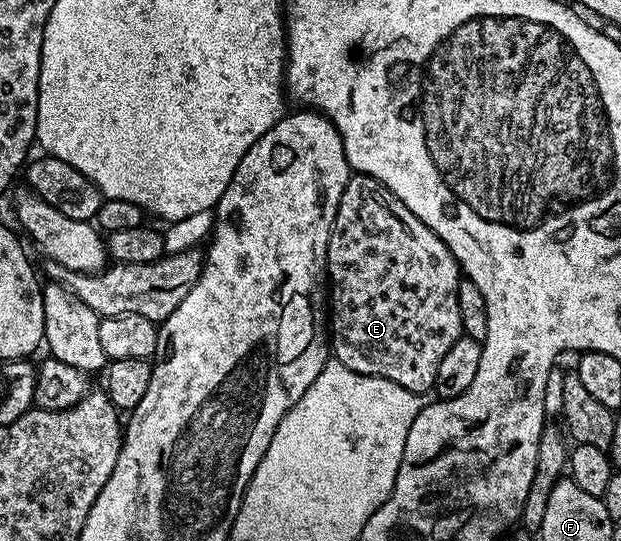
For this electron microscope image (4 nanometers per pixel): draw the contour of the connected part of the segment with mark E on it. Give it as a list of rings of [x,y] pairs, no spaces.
[[[353,173],[347,187],[343,187],[343,195],[339,199],[339,211],[335,211],[335,223],[331,227],[331,235],[327,243],[325,267],[328,288],[329,285],[333,288],[333,294],[328,294],[327,297],[328,304],[331,306],[332,356],[347,367],[351,367],[351,371],[356,373],[391,379],[391,383],[399,383],[399,387],[407,387],[407,391],[428,394],[435,383],[435,375],[439,372],[439,363],[443,363],[443,355],[447,355],[447,351],[451,351],[451,346],[463,336],[459,319],[459,283],[463,280],[463,274],[457,265],[455,255],[451,255],[447,243],[443,243],[443,239],[439,239],[439,235],[435,235],[435,231],[431,231],[427,223],[411,215],[411,211],[407,211],[407,207],[403,207],[401,200],[386,185],[379,183],[379,179],[366,173]]]

